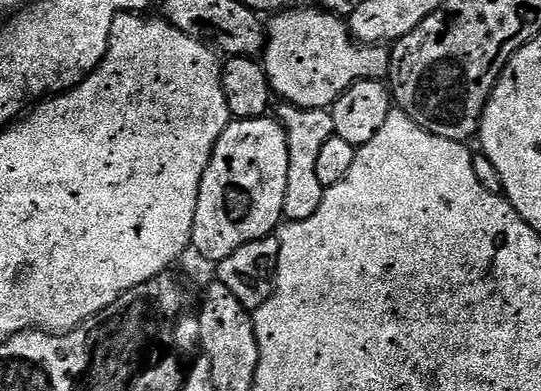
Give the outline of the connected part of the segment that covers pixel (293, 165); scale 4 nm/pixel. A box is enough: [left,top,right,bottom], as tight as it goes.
[276,104,334,224]

